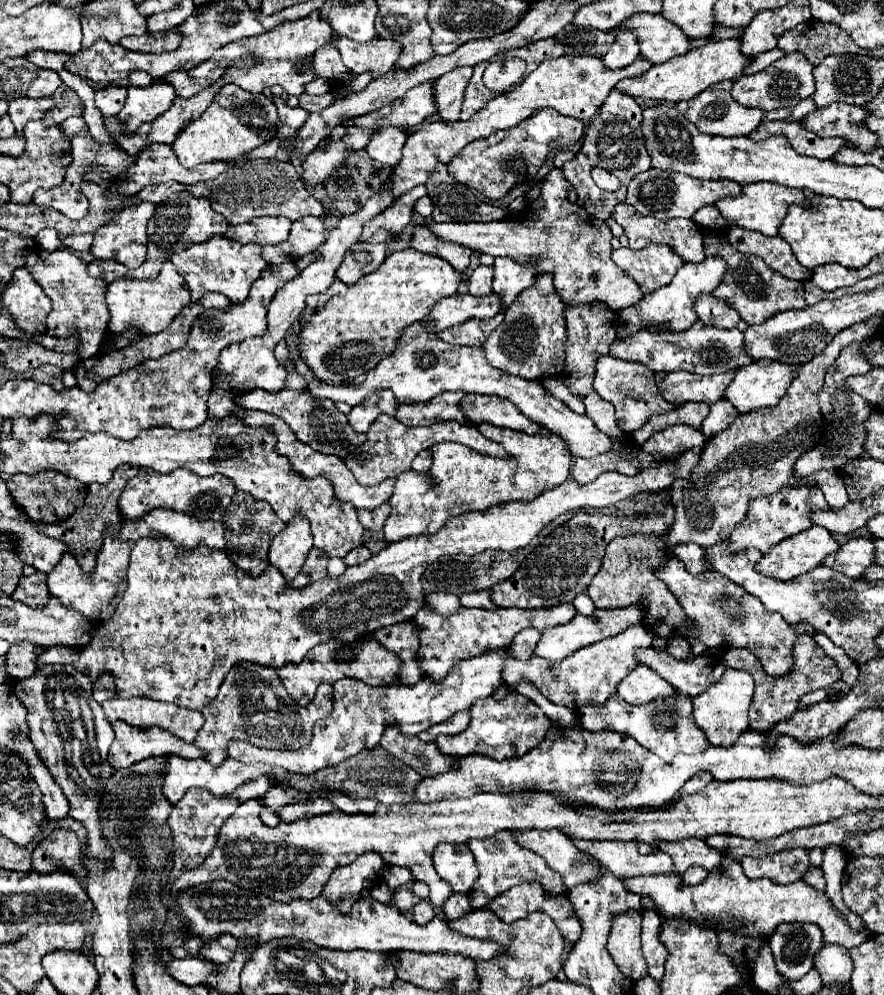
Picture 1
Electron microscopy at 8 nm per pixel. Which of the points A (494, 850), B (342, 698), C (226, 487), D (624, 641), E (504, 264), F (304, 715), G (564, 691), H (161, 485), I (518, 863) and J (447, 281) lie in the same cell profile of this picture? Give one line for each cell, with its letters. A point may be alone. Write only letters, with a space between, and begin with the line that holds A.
A I
B
C H
D G
E
F
J

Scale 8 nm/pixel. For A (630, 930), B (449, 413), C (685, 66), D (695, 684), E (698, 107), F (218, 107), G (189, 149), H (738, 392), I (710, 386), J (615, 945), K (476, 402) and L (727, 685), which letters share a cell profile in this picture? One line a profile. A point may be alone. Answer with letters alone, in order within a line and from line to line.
A J
B
C
D
E
F G
H
I
K
L

